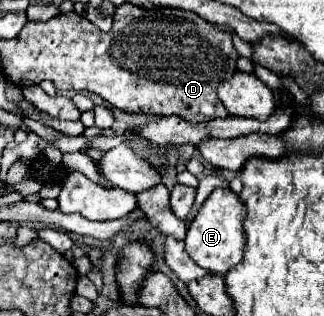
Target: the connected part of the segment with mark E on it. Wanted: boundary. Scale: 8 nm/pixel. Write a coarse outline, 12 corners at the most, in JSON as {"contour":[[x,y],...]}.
{"contour":[[216,189],[188,227],[190,259],[226,275],[244,255],[244,203]]}

